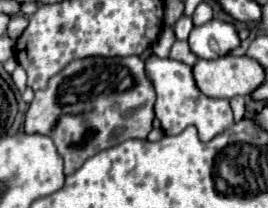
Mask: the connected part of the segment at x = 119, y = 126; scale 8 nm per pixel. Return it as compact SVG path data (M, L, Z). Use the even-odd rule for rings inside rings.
M140 56L82 58L70 62L60 74L56 74L46 90L34 94L24 118L24 130L28 134L40 132L50 136L62 114L90 114L96 110L96 114L100 114L96 116L96 138L80 138L74 140L74 144L58 146L58 154L64 160L64 172L74 174L88 158L92 158L92 154L116 146L124 142L124 138L146 138L154 122L154 102L156 90Z

